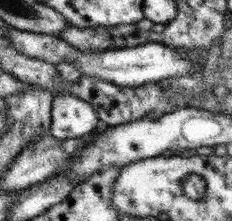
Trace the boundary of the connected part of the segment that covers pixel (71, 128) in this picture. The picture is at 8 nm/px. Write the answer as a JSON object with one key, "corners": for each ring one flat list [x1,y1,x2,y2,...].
{"corners":[[53,93,49,135,59,140,87,136,100,125,101,122,89,103,67,93]]}

